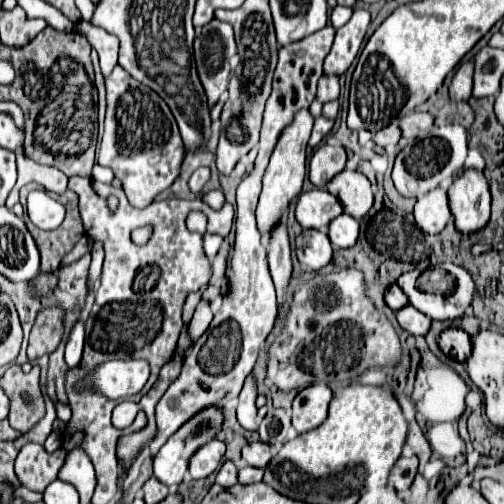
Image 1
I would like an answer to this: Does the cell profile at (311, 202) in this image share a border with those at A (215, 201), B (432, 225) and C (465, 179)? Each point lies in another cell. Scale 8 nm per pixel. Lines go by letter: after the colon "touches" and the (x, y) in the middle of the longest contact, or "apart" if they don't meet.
A: apart
B: apart
C: apart

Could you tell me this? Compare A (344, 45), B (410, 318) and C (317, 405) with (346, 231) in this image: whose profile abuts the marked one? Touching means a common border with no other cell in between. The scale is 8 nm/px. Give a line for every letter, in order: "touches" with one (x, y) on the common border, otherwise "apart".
A: apart
B: apart
C: apart

